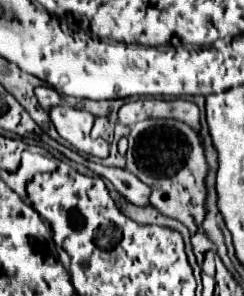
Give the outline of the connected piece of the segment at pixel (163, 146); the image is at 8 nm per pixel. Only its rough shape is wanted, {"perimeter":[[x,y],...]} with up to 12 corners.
{"perimeter":[[146,119],[128,135],[126,167],[162,215],[196,233],[206,213],[198,133]]}

